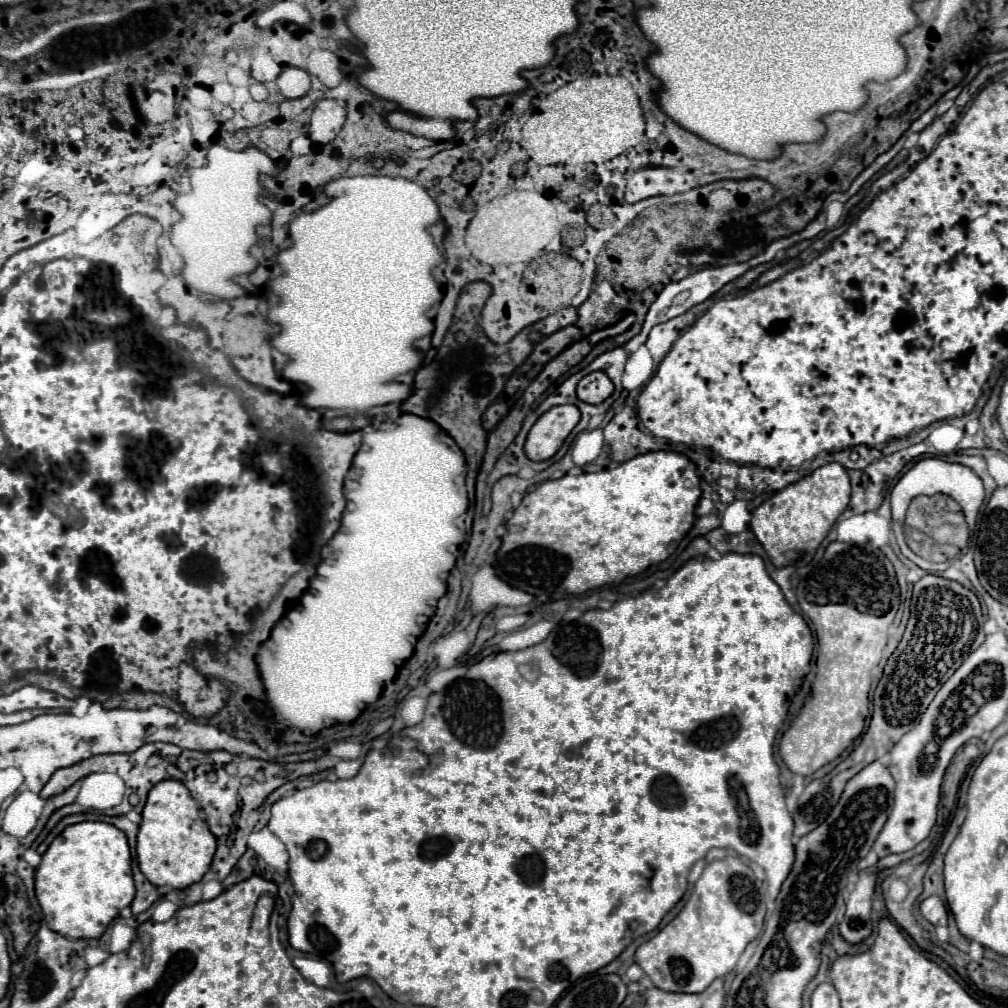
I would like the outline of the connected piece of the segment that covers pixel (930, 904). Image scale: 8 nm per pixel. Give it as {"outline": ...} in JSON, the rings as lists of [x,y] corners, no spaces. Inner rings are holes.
{"outline":[[[932,895],[928,899],[924,899],[920,903],[920,913],[926,921],[930,921],[932,925],[946,925],[948,923],[948,911],[946,905],[942,903],[942,899],[938,895]]]}

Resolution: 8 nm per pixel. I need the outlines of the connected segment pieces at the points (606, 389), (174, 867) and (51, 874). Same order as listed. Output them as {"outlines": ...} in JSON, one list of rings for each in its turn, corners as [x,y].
{"outlines":[[[[600,371],[588,373],[576,385],[576,395],[584,403],[600,403],[600,401],[608,399],[612,395],[612,391],[614,391],[612,381],[608,381],[608,377],[604,377],[604,373],[600,373]]],[[[164,779],[150,789],[136,839],[136,861],[152,885],[186,889],[198,883],[208,871],[212,853],[216,851],[216,839],[198,813],[200,809],[182,781]]],[[[82,821],[82,823],[76,823],[76,825],[68,825],[48,847],[48,851],[42,855],[42,863],[38,865],[36,869],[36,899],[42,907],[42,913],[44,913],[44,919],[48,923],[48,927],[64,937],[70,937],[70,939],[98,939],[104,929],[118,917],[118,911],[128,907],[136,895],[136,887],[134,887],[134,879],[132,879],[132,857],[130,857],[130,847],[128,847],[128,841],[126,841],[126,835],[116,829],[114,825],[110,823],[102,823],[102,821]]]]}

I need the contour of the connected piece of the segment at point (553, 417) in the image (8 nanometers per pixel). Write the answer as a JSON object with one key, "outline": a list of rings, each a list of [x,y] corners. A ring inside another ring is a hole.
{"outline":[[[556,405],[548,409],[530,429],[524,451],[532,461],[550,459],[570,435],[570,431],[580,421],[580,411],[576,405]]]}

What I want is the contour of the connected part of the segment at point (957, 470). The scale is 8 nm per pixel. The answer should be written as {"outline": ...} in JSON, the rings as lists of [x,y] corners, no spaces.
{"outline":[[[924,457],[920,461],[914,463],[912,469],[908,469],[900,479],[898,483],[894,485],[892,493],[890,493],[890,507],[892,507],[892,521],[894,521],[894,535],[898,539],[898,547],[902,551],[902,555],[906,555],[910,561],[914,561],[918,567],[922,567],[924,571],[928,573],[938,573],[938,571],[944,571],[944,565],[936,565],[932,561],[924,561],[922,557],[916,557],[916,553],[912,553],[908,549],[908,545],[904,545],[904,535],[900,533],[902,529],[902,521],[904,521],[904,513],[908,509],[908,501],[912,501],[914,497],[918,495],[936,495],[936,493],[944,493],[944,495],[950,495],[954,501],[958,501],[958,505],[962,507],[964,515],[966,515],[966,521],[968,521],[968,527],[974,527],[974,521],[978,517],[978,509],[984,501],[984,487],[982,487],[982,481],[980,477],[966,465],[960,465],[960,463],[948,463],[948,461],[942,461],[938,457]]]}

